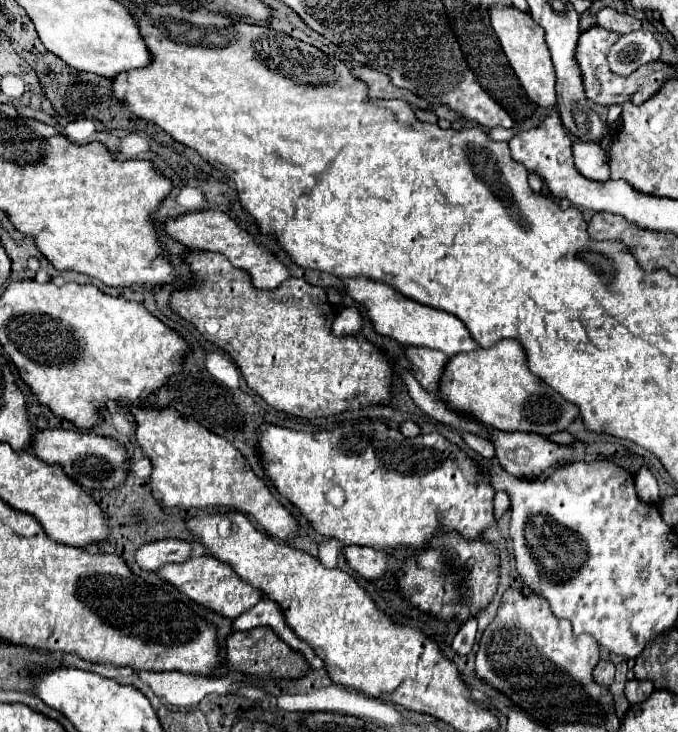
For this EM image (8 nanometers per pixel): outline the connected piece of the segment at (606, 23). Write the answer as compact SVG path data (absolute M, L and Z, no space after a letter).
M604 9L604 11L598 13L598 25L604 27L604 29L608 29L608 31L626 35L626 33L638 31L638 29L642 27L642 21L638 21L638 19L632 17L632 15L618 13L618 11L614 11L614 9Z

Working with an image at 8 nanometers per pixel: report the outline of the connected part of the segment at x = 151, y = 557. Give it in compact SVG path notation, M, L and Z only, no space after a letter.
M162 539L146 543L136 551L136 561L142 569L158 571L166 563L182 563L192 555L192 545L182 539Z

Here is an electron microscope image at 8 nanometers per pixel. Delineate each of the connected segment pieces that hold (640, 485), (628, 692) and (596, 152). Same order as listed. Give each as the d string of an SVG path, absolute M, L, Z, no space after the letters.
M640 467L634 474L634 483L636 483L636 493L645 503L658 505L661 501L659 487L654 475L646 469Z
M632 679L632 681L626 683L624 695L626 695L626 699L630 701L630 705L638 705L638 703L642 703L652 691L654 691L654 685L650 685L650 681Z
M576 143L572 147L574 165L576 169L588 177L590 181L608 181L610 179L610 167L608 157L600 149L598 143Z

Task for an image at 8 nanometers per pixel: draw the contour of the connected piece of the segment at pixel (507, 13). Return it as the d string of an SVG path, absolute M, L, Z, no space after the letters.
M490 9L490 23L500 39L502 51L508 57L508 63L512 65L520 85L524 87L528 99L536 103L542 109L552 109L556 105L556 91L554 91L554 67L550 61L550 53L544 43L544 33L540 25L534 25L530 15L518 11L518 9Z

